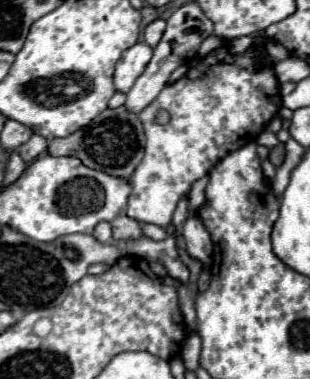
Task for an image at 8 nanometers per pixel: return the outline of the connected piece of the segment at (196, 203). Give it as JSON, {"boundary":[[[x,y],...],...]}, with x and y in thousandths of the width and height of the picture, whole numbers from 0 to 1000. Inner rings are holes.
{"boundary":[[[661,462],[661,467],[648,467],[635,483],[623,483],[623,493],[616,493],[616,504],[610,504],[610,546],[616,546],[616,557],[635,557],[635,551],[655,541],[668,478],[674,478],[674,462]]]}

